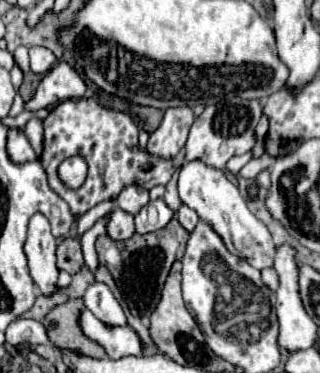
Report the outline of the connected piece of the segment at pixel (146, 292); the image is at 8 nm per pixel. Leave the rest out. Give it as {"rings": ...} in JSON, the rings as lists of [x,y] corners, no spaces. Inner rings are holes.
{"rings":[[[175,217],[167,223],[167,227],[159,229],[155,233],[147,233],[147,235],[135,233],[127,241],[113,241],[113,239],[109,239],[109,235],[97,237],[95,247],[97,247],[99,261],[107,263],[107,267],[113,273],[115,283],[121,289],[123,299],[129,305],[133,315],[149,317],[153,313],[155,305],[159,303],[167,273],[169,273],[173,261],[183,257],[187,239],[189,239],[189,233],[181,227],[181,223]]]}

